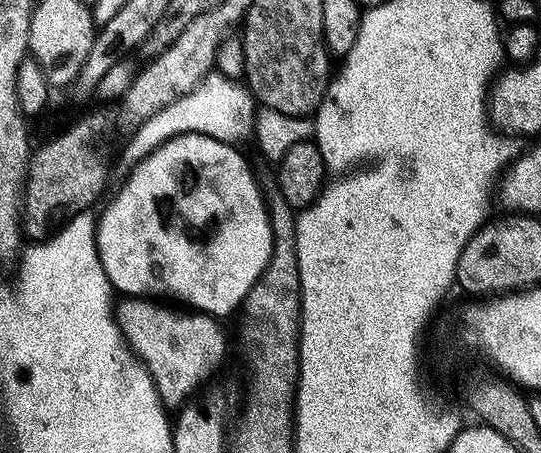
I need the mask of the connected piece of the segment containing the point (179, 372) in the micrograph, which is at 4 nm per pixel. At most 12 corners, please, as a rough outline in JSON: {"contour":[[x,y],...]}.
{"contour":[[151,297],[114,308],[159,400],[182,408],[222,365],[220,320]]}

